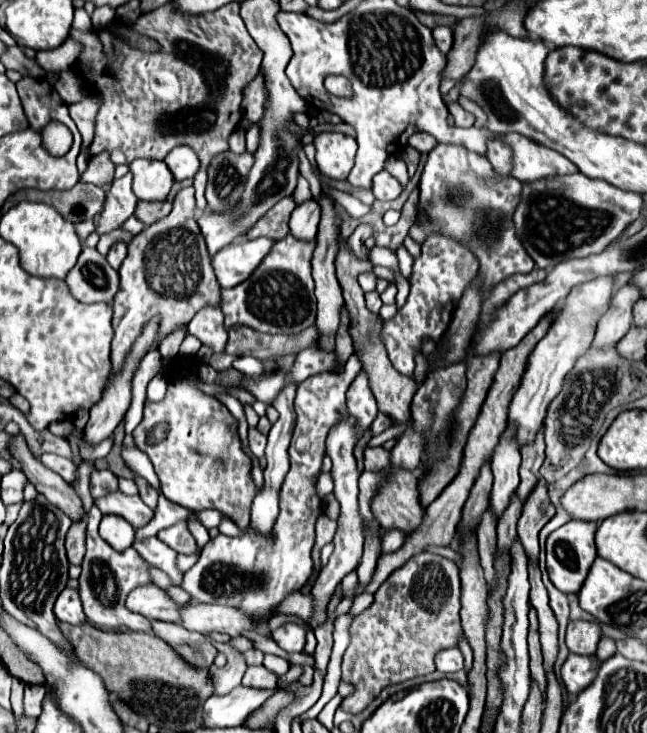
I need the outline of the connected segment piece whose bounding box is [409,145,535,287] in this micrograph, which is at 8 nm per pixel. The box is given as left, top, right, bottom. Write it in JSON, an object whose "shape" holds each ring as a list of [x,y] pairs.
{"shape":[[[437,145],[425,163],[421,175],[421,209],[423,221],[409,229],[409,235],[423,243],[429,233],[447,233],[461,239],[479,259],[479,273],[487,287],[513,273],[529,273],[535,263],[525,253],[521,241],[515,237],[513,209],[517,207],[521,183],[517,179],[499,179],[493,173],[485,155],[461,149],[461,145]]]}

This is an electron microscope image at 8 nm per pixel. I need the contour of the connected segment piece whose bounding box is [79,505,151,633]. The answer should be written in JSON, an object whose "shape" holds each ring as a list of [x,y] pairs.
{"shape":[[[93,505],[87,513],[87,555],[81,565],[81,577],[79,577],[79,595],[83,601],[83,609],[87,619],[101,627],[101,629],[131,629],[131,631],[147,631],[151,633],[151,621],[139,613],[133,613],[125,607],[125,597],[131,589],[139,585],[151,583],[149,577],[149,565],[135,553],[135,549],[115,551],[107,541],[99,535],[99,523],[101,523],[101,511]]]}

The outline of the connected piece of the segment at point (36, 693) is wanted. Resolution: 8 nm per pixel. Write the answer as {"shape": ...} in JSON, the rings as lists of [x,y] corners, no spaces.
{"shape":[[[25,685],[25,713],[27,713],[27,717],[39,717],[41,715],[43,699],[45,699],[45,687],[43,685]]]}

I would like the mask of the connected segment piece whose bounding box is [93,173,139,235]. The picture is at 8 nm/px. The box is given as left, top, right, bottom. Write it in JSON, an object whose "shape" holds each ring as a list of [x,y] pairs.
{"shape":[[[131,173],[113,181],[113,185],[107,191],[107,201],[105,201],[101,215],[97,215],[93,219],[93,223],[97,227],[95,231],[99,235],[103,235],[103,233],[117,229],[125,219],[129,219],[135,213],[137,201],[139,199],[135,197],[135,193],[131,189]]]}

